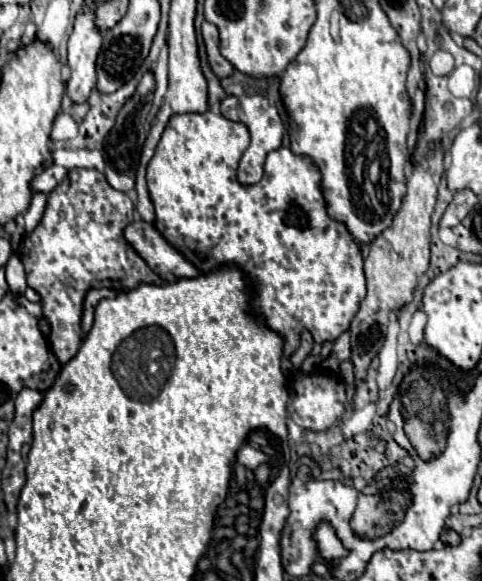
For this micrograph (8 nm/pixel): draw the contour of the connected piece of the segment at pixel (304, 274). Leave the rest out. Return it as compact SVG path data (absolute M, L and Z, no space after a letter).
M210 110L202 114L174 114L168 120L148 164L148 192L156 208L156 228L198 268L200 274L206 274L222 264L234 264L252 278L256 290L252 308L284 338L282 370L286 376L292 376L296 370L292 370L290 356L300 344L302 330L308 330L314 342L320 344L336 342L336 338L348 330L350 320L366 296L362 270L364 258L346 226L326 214L326 202L318 186L320 172L310 158L296 156L290 148L278 148L268 154L264 176L258 184L244 186L238 182L239 161L249 142L247 127L224 118L222 114L214 114Z

